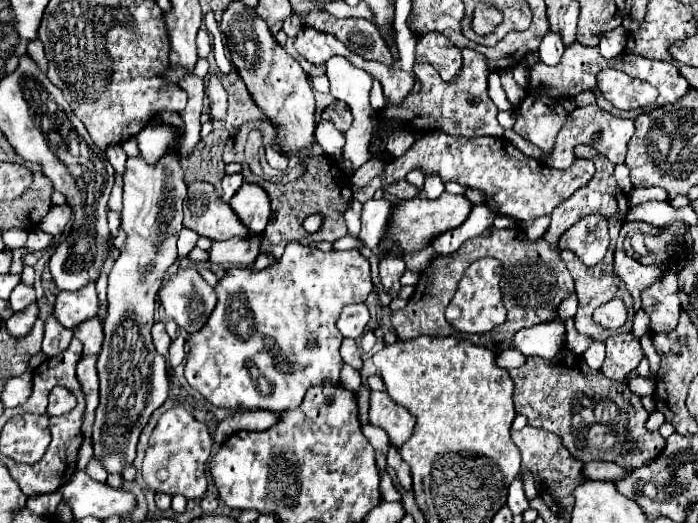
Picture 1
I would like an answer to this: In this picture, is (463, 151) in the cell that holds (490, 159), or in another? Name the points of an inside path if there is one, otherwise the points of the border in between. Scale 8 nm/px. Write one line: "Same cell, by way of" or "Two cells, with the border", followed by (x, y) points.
Same cell, by way of (468, 158)

